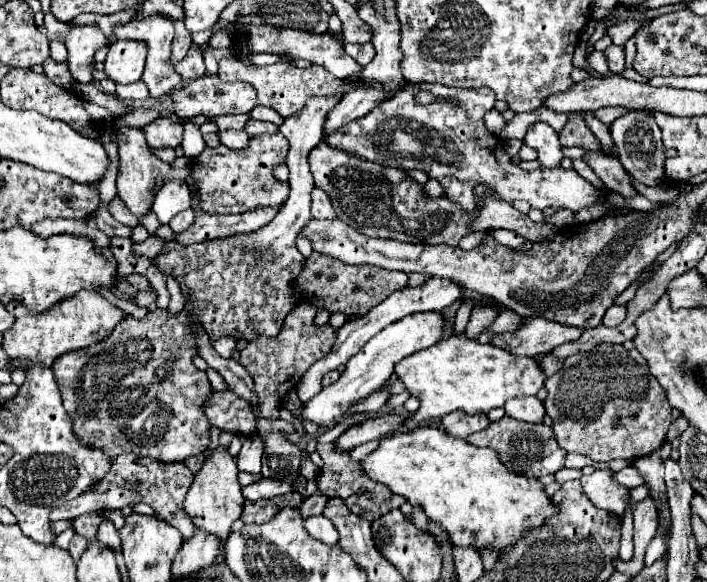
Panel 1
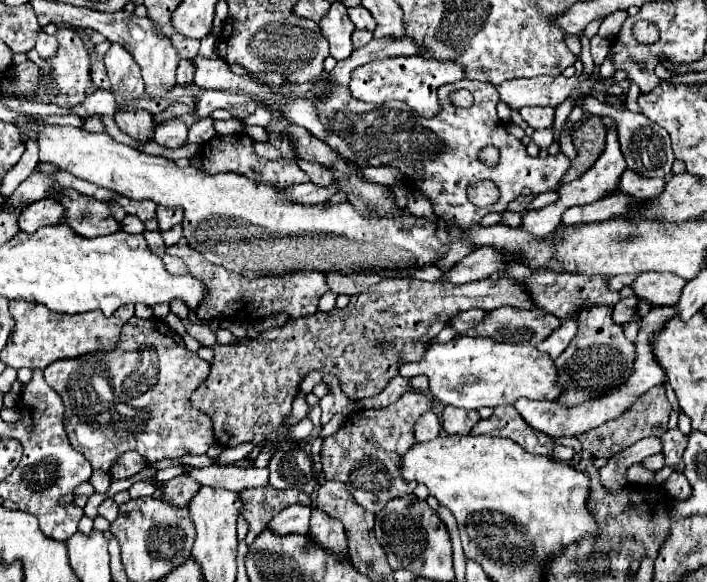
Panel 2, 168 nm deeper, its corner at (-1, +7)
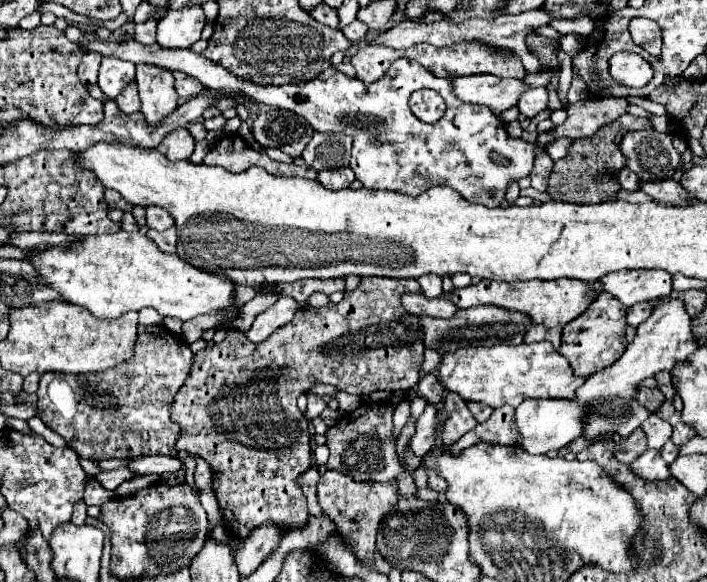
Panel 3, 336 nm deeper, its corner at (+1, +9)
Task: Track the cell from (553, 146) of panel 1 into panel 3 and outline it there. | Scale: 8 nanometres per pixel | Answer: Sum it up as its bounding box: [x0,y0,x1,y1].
[517,88,547,120]

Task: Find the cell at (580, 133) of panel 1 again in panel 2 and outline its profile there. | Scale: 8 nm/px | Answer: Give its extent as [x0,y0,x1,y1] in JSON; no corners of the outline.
[557,116,607,190]

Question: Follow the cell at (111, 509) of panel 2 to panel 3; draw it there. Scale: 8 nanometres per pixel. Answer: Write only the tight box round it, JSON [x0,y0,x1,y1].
[83,478,113,508]

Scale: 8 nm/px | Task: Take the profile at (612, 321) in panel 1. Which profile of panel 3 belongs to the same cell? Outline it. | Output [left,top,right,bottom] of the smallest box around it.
[627,302,653,328]

